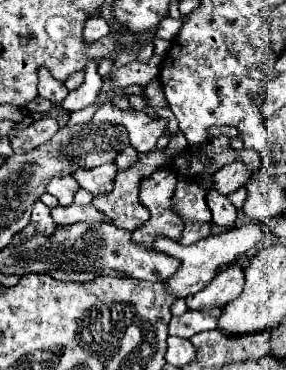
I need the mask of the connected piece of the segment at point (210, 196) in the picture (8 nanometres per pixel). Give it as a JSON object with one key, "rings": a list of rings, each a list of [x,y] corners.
{"rings":[[[210,188],[208,194],[206,194],[206,202],[208,202],[208,208],[212,210],[214,224],[226,226],[226,228],[234,226],[234,222],[238,218],[238,210],[236,210],[236,206],[224,194],[220,194],[218,190]]]}

